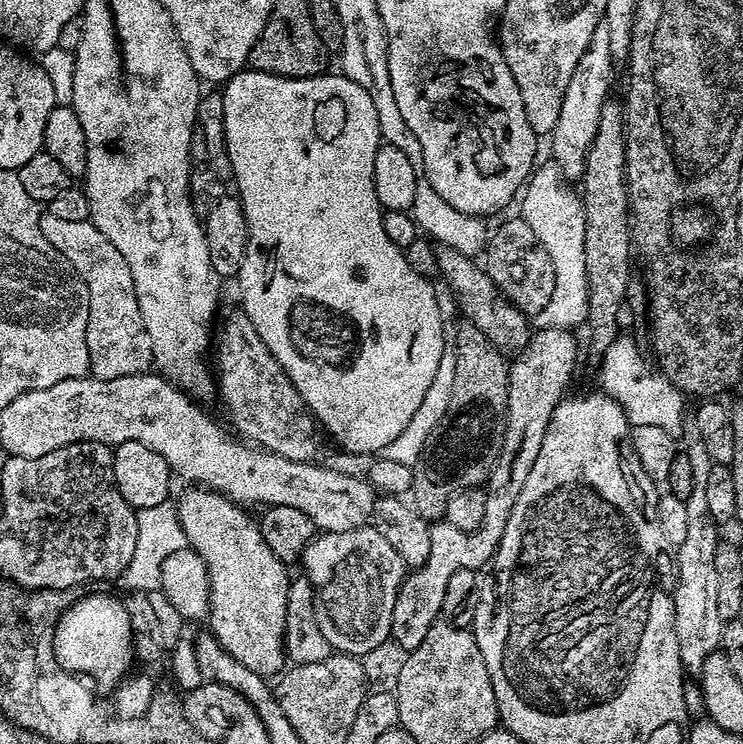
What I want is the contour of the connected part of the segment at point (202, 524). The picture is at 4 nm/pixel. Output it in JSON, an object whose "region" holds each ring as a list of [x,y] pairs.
{"region":[[[196,486],[191,490],[193,492],[186,493],[178,500],[178,511],[187,547],[194,549],[202,558],[202,562],[206,562],[210,578],[210,608],[207,614],[207,619],[212,620],[210,631],[228,653],[238,658],[238,662],[242,662],[242,666],[246,666],[251,672],[257,672],[259,676],[275,677],[286,664],[284,631],[286,598],[290,583],[289,569],[281,560],[274,558],[274,550],[266,546],[259,523],[254,516],[252,520],[251,514],[248,513],[251,511],[247,507],[210,488]]]}

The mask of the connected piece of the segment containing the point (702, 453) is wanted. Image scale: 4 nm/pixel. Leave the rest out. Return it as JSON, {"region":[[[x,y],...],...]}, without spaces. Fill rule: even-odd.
{"region":[[[692,434],[687,440],[686,455],[690,458],[690,466],[694,466],[694,490],[690,490],[686,500],[686,539],[679,544],[674,556],[676,586],[672,590],[672,601],[680,660],[689,673],[699,674],[706,658],[710,658],[710,654],[720,648],[720,635],[725,621],[718,614],[718,570],[714,566],[718,521],[710,514],[710,506],[706,502],[706,477],[714,461],[710,454],[706,454],[706,446],[702,446],[699,436]]]}

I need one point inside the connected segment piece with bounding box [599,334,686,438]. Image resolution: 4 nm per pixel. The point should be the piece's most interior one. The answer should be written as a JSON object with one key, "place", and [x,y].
{"place":[647,398]}

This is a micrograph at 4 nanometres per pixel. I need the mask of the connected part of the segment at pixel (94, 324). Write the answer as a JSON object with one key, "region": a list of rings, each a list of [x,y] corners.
{"region":[[[45,211],[40,218],[40,229],[46,242],[86,282],[90,294],[90,318],[86,322],[89,373],[97,380],[145,375],[153,367],[150,334],[146,334],[146,322],[142,322],[142,310],[138,310],[134,278],[130,266],[126,266],[126,258],[114,250],[114,242],[95,228],[91,219],[69,222]]]}

